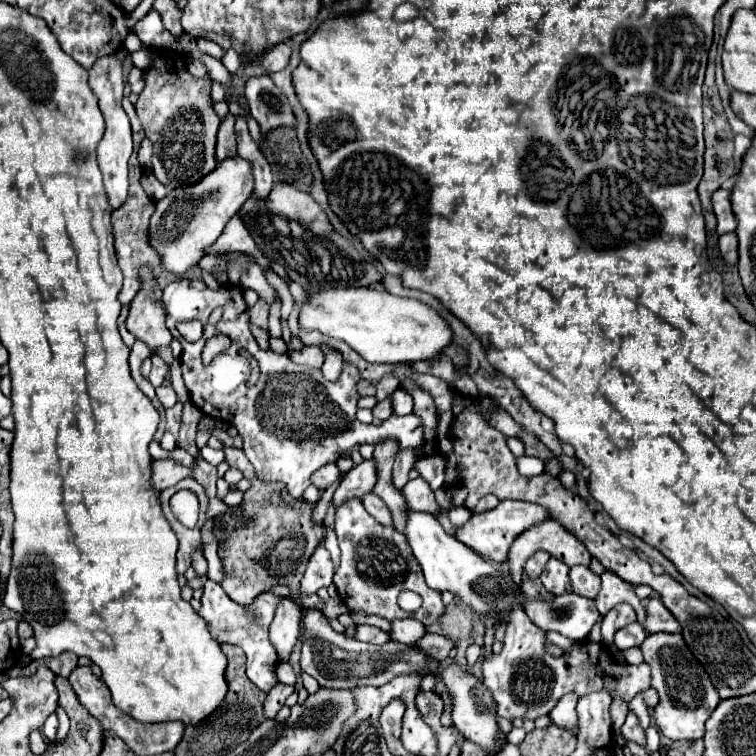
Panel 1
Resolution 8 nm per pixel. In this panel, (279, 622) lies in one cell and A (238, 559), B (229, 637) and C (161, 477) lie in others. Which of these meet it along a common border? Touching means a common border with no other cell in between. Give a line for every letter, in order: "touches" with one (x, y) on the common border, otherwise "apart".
A: touches (296, 602)
B: touches (268, 631)
C: apart

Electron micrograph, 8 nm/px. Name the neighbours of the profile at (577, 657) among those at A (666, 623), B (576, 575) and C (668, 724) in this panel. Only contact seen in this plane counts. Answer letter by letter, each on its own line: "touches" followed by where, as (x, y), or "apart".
A: apart
B: apart
C: touches (649, 672)

